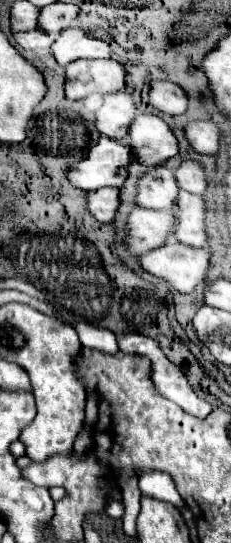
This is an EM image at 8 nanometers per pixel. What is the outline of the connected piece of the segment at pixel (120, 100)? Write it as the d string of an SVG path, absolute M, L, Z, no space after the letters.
M114 92L104 98L102 108L96 112L96 126L102 136L124 140L130 132L130 122L136 116L136 100L128 92Z

